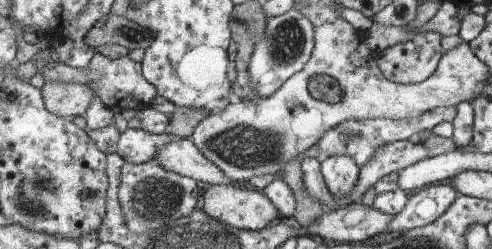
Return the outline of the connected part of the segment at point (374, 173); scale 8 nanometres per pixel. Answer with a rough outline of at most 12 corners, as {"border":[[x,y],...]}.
{"border":[[395,141],[360,168],[353,192],[335,201],[361,201],[379,178],[429,158],[421,143]]}

